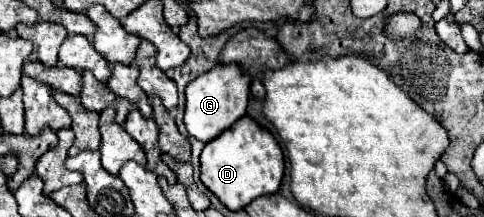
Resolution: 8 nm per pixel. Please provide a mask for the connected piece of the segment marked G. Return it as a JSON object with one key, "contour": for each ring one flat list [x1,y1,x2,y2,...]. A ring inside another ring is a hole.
{"contour":[[218,63,202,77,190,81,186,87,186,111,184,111,184,123,188,133,200,139,202,143,212,141,212,137,218,137,246,113,248,93,250,93,250,75,246,75,234,63,230,65]]}

